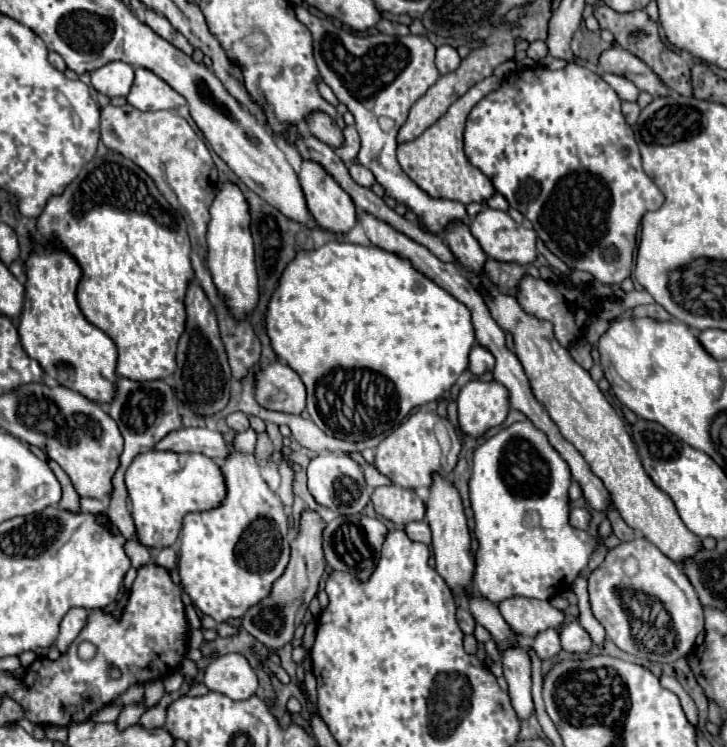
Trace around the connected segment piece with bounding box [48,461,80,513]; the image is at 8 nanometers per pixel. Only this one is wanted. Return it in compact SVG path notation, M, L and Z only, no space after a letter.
M48 461L48 463L50 463L50 469L54 471L54 475L58 477L60 485L62 485L62 499L60 499L58 507L60 507L60 509L70 509L72 513L80 513L80 495L78 495L76 489L72 487L68 475L60 469L58 463L54 463L54 461Z

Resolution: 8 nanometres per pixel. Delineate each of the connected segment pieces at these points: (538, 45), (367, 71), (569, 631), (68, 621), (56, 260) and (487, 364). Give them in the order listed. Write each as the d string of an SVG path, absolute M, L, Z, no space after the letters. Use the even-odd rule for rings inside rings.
M532 41L526 53L528 53L530 59L540 61L540 59L544 59L544 57L548 55L548 49L546 49L546 43L544 43L544 41Z
M302 5L296 7L296 17L310 29L314 37L314 57L322 81L334 91L338 101L344 103L356 119L356 129L360 133L362 147L354 163L370 169L376 181L384 187L386 197L404 203L408 211L416 213L420 221L418 225L428 233L442 237L446 225L454 221L462 221L464 225L468 225L470 217L462 203L430 197L402 171L400 163L396 161L398 129L404 125L410 107L440 77L434 65L436 47L426 37L418 37L418 35L406 35L406 37L392 37L384 33L368 35L368 37L352 35L348 29L334 25L332 19L320 19ZM368 91L378 91L378 93L372 95ZM380 119L390 119L394 123L388 133L382 129Z
M572 621L560 627L560 643L562 643L562 649L568 653L588 653L592 645L590 635L582 629L578 621Z
M70 609L66 613L66 617L60 623L60 635L56 639L56 647L58 647L60 653L66 653L66 649L78 637L78 633L86 625L86 621L88 621L88 611L86 609Z
M48 245L32 253L26 267L26 297L18 327L24 351L62 387L94 403L110 403L116 381L116 345L104 331L86 321L76 303L76 285L82 277L78 263L68 253Z
M474 345L470 351L470 361L468 361L468 369L472 371L472 375L480 377L486 371L494 369L494 357L490 351L486 351L482 345Z

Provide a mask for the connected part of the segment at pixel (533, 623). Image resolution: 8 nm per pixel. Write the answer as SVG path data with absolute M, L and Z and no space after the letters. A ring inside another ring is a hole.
M510 597L498 605L502 617L518 637L534 639L544 629L558 629L564 623L564 613L548 601Z

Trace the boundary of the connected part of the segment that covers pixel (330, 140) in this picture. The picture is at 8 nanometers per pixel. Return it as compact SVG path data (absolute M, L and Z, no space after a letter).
M314 113L310 119L308 119L308 129L314 137L318 137L322 143L330 145L332 149L338 149L342 147L344 143L344 135L342 131L338 129L338 125L334 123L332 117L324 115L324 113Z

